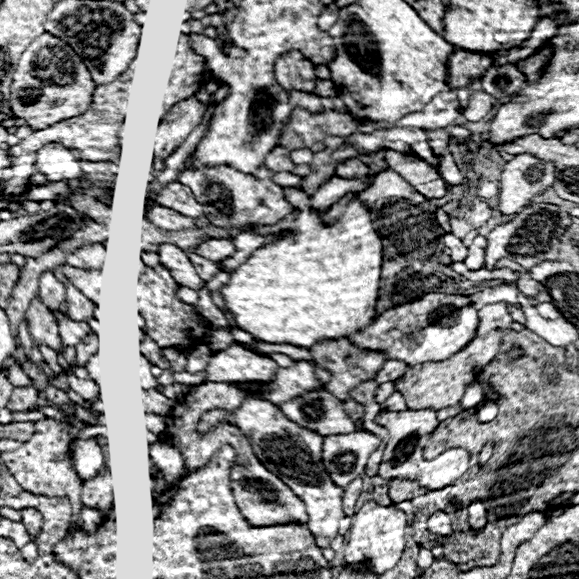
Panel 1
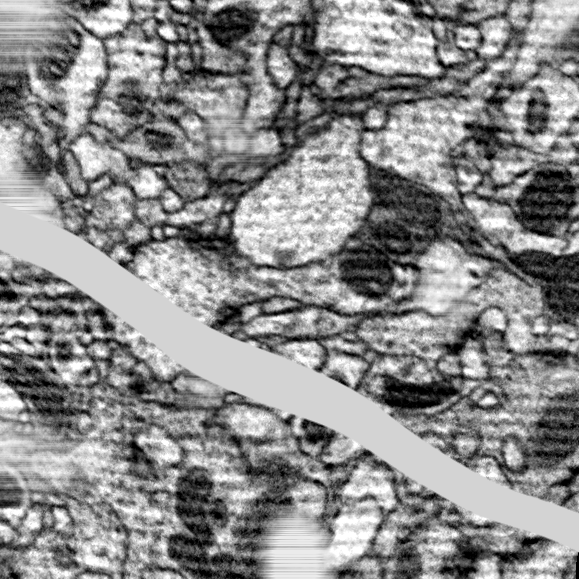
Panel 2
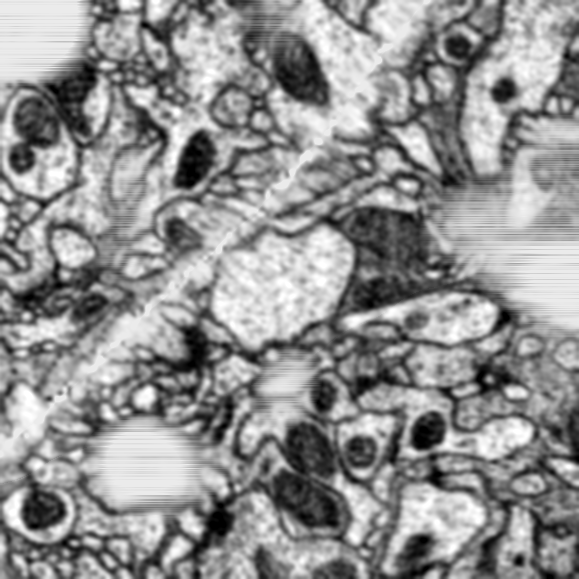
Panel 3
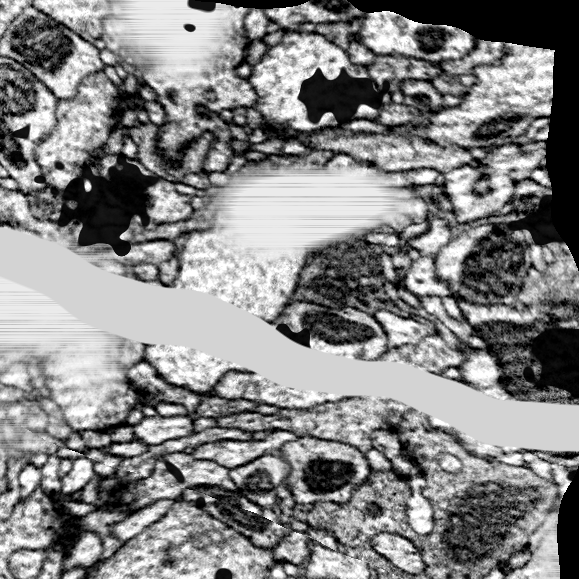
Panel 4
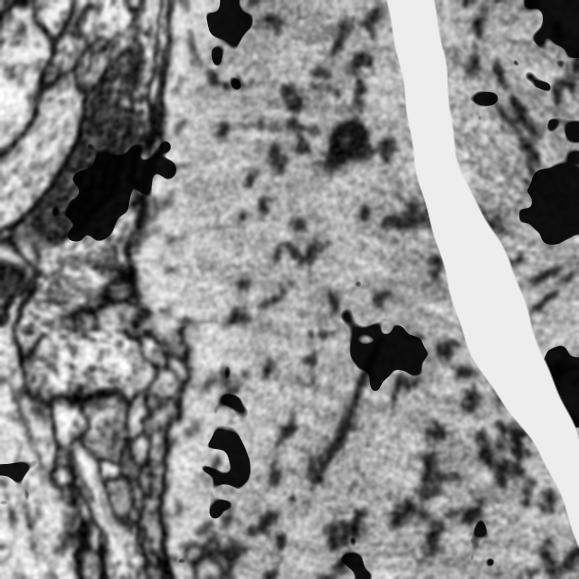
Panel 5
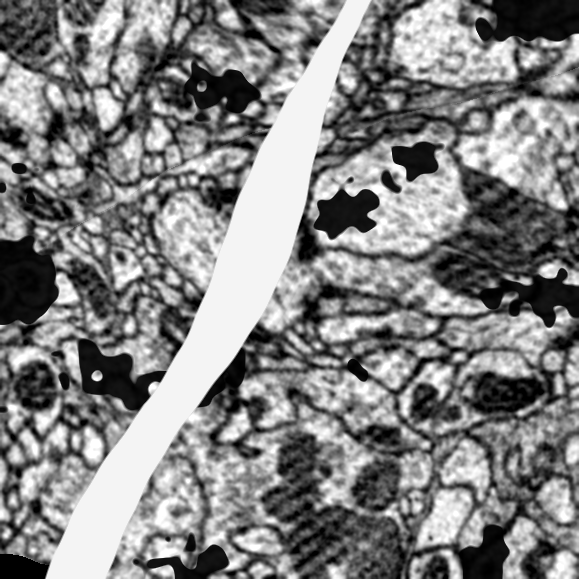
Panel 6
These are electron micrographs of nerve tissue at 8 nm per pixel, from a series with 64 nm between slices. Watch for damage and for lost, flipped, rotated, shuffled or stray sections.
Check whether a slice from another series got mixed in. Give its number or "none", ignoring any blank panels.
5

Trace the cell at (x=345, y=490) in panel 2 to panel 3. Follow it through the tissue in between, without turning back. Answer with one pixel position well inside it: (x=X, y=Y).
(x=440, y=522)

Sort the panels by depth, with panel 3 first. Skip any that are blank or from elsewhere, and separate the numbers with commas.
3, 1, 4, 6, 2

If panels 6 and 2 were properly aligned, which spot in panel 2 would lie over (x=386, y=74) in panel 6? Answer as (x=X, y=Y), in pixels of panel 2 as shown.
(x=316, y=57)

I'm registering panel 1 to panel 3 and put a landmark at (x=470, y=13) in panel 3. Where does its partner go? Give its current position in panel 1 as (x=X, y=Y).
(x=521, y=57)

